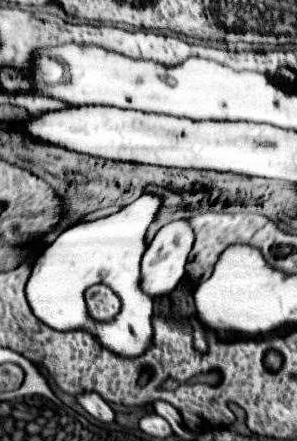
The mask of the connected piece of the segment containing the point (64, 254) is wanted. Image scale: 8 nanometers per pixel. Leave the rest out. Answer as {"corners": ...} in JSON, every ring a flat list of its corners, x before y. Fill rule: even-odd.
{"corners":[[152,193,124,207,122,211,104,219,80,221,66,227,44,251,38,255,32,275,26,283,26,297,34,315,42,323,58,331,86,329,110,351,124,357,142,355,152,343,152,297,140,287,140,261,146,251,144,235,154,221,162,201],[94,285,108,285,122,299,122,313,108,323,94,321,86,313,84,291]]}

